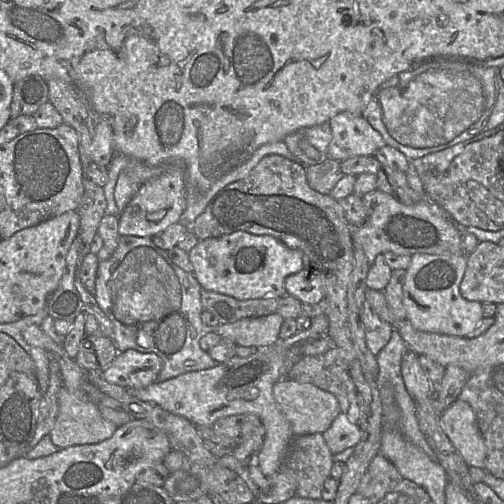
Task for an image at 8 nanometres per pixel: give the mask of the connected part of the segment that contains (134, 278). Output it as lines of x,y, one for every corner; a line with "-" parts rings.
120,235
117,249
111,257
98,263
95,287
95,299
113,323
111,340
118,352
134,349
142,353
154,353
160,357
162,368
156,381
163,382
184,373
205,370
220,364
213,360
199,343
207,333
217,333
217,327
207,326
201,321
201,285
193,272
188,273
175,265
168,251
157,247
152,238

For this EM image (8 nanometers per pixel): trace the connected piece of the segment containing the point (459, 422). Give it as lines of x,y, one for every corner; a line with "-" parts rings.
454,401
441,415
441,428
469,467
485,468
487,448
470,404

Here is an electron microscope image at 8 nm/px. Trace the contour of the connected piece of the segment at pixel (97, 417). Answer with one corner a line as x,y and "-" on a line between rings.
66,387
58,393
58,415
50,437
54,445
60,449
70,446
96,444
109,439
117,429
117,426
105,419
98,405
85,394
73,394

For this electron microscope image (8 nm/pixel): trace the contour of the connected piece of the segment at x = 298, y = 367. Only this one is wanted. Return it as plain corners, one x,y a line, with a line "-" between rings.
333,347
319,355
302,357
287,373
287,378
299,383
310,383
332,393
342,413
347,414
350,401
356,386
349,373
349,364
345,359
345,352

